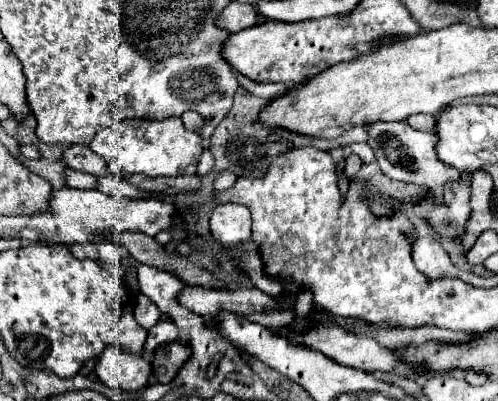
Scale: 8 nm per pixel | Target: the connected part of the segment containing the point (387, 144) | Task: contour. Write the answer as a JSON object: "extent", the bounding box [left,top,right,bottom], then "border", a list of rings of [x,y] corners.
{"extent":[365,122,459,200],"border":[[[377,122],[377,124],[369,124],[365,128],[367,128],[367,136],[369,136],[367,144],[373,148],[375,160],[379,162],[385,176],[389,176],[393,180],[427,186],[429,192],[437,200],[441,200],[443,182],[457,180],[459,172],[455,168],[443,164],[435,154],[435,142],[437,142],[435,134],[413,130],[407,122]]]}

